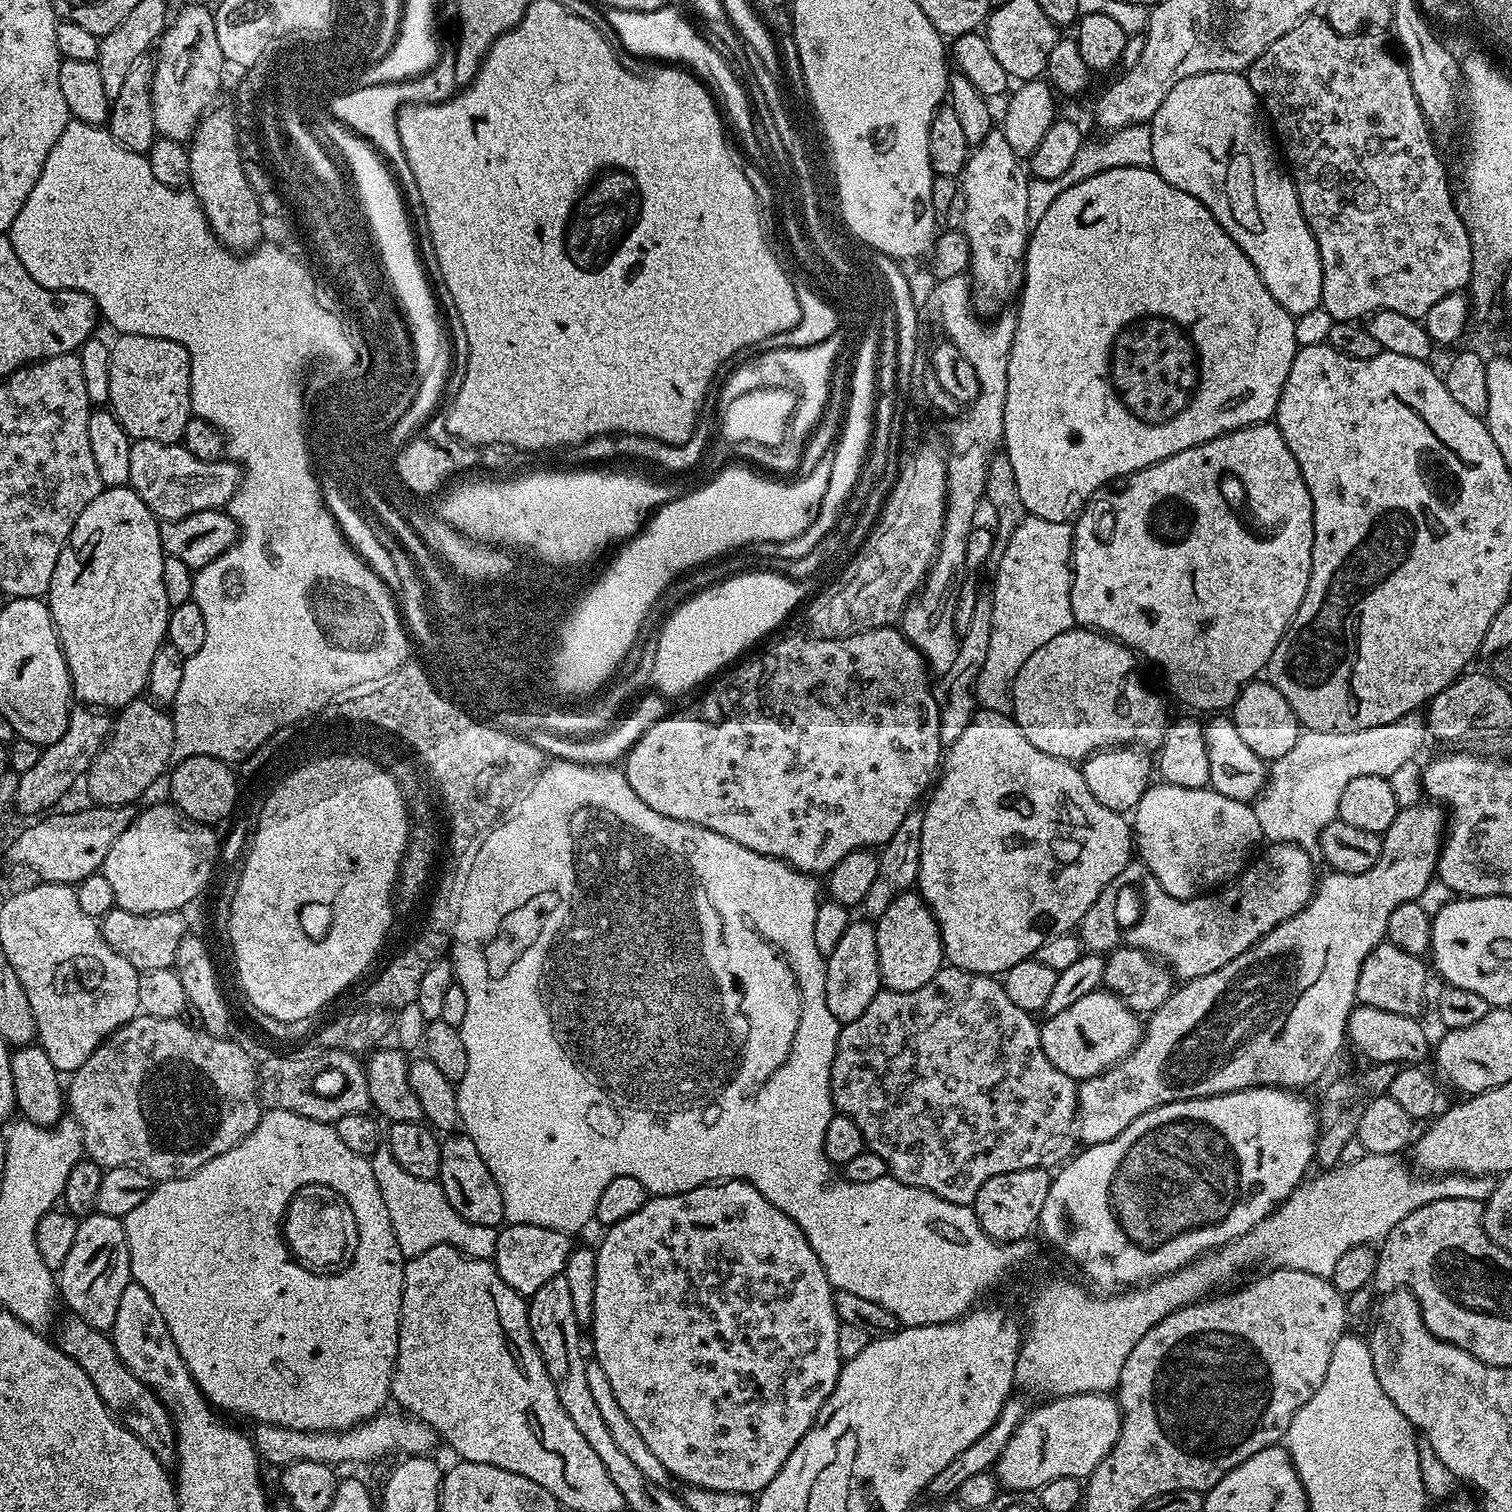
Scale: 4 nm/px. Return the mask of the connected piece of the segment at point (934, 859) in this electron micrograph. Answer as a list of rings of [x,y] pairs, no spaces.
[[[977,711],[966,730],[958,734],[953,744],[947,745],[942,771],[927,800],[922,808],[922,850],[915,887],[932,909],[936,925],[940,928],[945,961],[951,967],[967,972],[977,972],[983,976],[1003,974],[1010,970],[1010,966],[1018,966],[1018,962],[1033,959],[1042,942],[1050,942],[1050,938],[1063,932],[1072,932],[1086,910],[1094,906],[1098,894],[1102,894],[1102,890],[1106,890],[1106,886],[1110,886],[1110,882],[1114,882],[1114,878],[1122,874],[1122,870],[1134,856],[1133,829],[1129,821],[1121,813],[1102,806],[1102,802],[1098,802],[1098,798],[1090,794],[1090,786],[1086,786],[1083,771],[1073,761],[1054,758],[1038,750],[1038,746],[1034,746],[1028,741],[1026,734],[1022,734],[1022,726],[1018,726],[1011,715],[1002,712]]]

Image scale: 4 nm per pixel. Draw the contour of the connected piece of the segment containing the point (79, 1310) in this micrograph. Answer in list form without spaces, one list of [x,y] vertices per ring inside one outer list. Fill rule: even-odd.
[[[98,1211],[83,1217],[78,1234],[74,1234],[74,1247],[58,1273],[58,1292],[68,1303],[67,1311],[100,1332],[111,1333],[118,1302],[122,1302],[122,1290],[126,1290],[131,1280],[130,1250],[123,1219]]]

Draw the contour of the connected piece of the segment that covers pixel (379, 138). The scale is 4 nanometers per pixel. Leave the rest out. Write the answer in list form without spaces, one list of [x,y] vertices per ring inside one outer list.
[[[376,85],[369,88],[356,86],[351,92],[340,92],[333,101],[330,112],[345,129],[351,130],[360,139],[368,141],[377,152],[380,153],[388,171],[402,189],[402,195],[406,201],[408,218],[413,227],[424,228],[426,222],[426,210],[422,206],[422,198],[418,194],[418,182],[414,182],[414,174],[406,162],[406,154],[402,150],[400,140],[392,140],[392,116],[388,116],[388,108],[376,108]]]

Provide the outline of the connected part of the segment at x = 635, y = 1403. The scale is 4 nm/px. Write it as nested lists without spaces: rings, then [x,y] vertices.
[[[728,1178],[723,1182],[713,1182],[673,1196],[652,1196],[644,1203],[642,1210],[630,1214],[630,1218],[622,1218],[622,1222],[611,1225],[605,1232],[608,1233],[605,1234],[604,1241],[596,1248],[598,1274],[594,1286],[594,1314],[590,1331],[592,1331],[592,1348],[596,1351],[595,1363],[600,1364],[602,1370],[606,1370],[606,1378],[614,1390],[614,1398],[618,1398],[618,1406],[622,1406],[626,1418],[630,1418],[630,1422],[634,1422],[634,1427],[637,1428],[642,1442],[646,1442],[646,1446],[650,1446],[650,1451],[658,1457],[658,1462],[662,1462],[662,1466],[666,1466],[666,1470],[675,1479],[677,1476],[678,1479],[684,1480],[685,1485],[693,1484],[699,1488],[709,1488],[710,1490],[738,1490],[753,1494],[763,1492],[767,1484],[776,1477],[778,1470],[782,1470],[782,1466],[786,1462],[786,1458],[790,1458],[794,1446],[798,1446],[798,1442],[804,1437],[806,1430],[810,1430],[810,1426],[816,1421],[816,1415],[820,1413],[826,1398],[830,1398],[830,1394],[834,1390],[842,1367],[842,1361],[838,1354],[838,1326],[841,1322],[836,1316],[834,1289],[826,1278],[826,1270],[822,1270],[822,1262],[818,1262],[818,1254],[814,1254],[806,1234],[802,1234],[799,1226],[779,1206],[773,1204],[769,1197],[763,1196],[756,1189],[756,1185],[749,1184],[744,1178]]]

